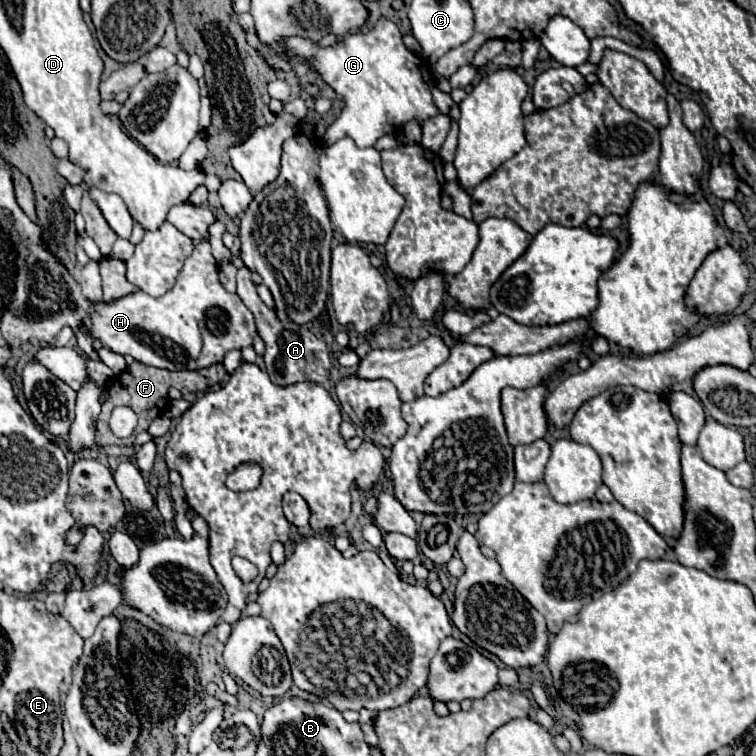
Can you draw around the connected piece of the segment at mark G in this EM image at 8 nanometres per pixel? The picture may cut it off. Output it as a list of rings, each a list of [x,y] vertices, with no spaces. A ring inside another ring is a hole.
[[[379,18],[369,32],[349,34],[341,42],[327,48],[301,36],[283,38],[281,46],[283,52],[277,52],[273,46],[263,46],[263,60],[271,68],[291,72],[293,66],[307,62],[327,86],[343,96],[345,106],[341,116],[327,128],[325,146],[349,136],[359,148],[367,148],[373,146],[377,138],[393,132],[411,118],[423,122],[425,118],[439,114],[431,100],[433,76],[419,68],[427,66],[427,62],[405,48],[397,24],[387,18]]]

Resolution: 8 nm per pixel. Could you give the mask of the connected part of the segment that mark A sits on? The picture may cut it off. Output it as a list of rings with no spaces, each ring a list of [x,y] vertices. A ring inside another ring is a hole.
[[[245,266],[237,272],[237,296],[245,302],[245,306],[255,316],[257,332],[263,338],[265,348],[267,348],[265,354],[263,354],[265,368],[267,368],[267,374],[269,374],[273,384],[277,384],[277,386],[291,386],[295,382],[305,382],[305,380],[309,380],[309,382],[325,382],[329,378],[331,360],[329,360],[329,352],[327,352],[325,342],[319,340],[311,330],[307,330],[303,326],[297,326],[293,322],[281,322],[277,318],[275,310],[267,308],[259,300],[257,292],[255,292],[255,284],[251,282],[249,270]]]

